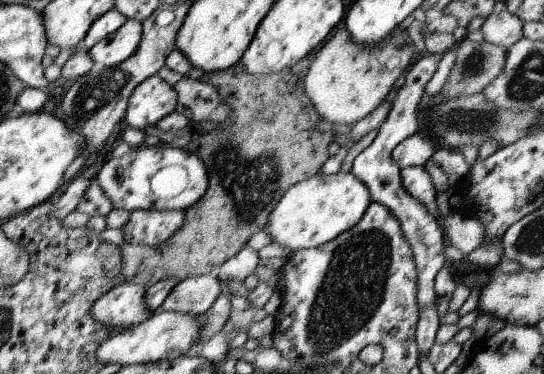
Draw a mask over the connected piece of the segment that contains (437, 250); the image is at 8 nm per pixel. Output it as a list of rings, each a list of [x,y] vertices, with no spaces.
[[[426,52],[422,56],[415,65],[410,65],[408,71],[405,71],[404,84],[397,90],[394,102],[391,105],[390,111],[388,111],[388,116],[378,128],[378,133],[372,143],[354,157],[350,173],[366,185],[371,202],[381,204],[396,217],[396,220],[400,223],[403,237],[410,245],[418,273],[416,300],[419,317],[415,330],[415,343],[418,353],[427,355],[434,343],[435,334],[439,327],[434,304],[437,296],[433,291],[433,277],[446,263],[443,251],[443,235],[440,229],[438,229],[435,217],[430,216],[424,205],[410,197],[402,188],[399,175],[400,170],[391,161],[392,149],[400,141],[411,137],[417,131],[415,113],[418,111],[418,107],[423,104],[424,100],[422,97],[426,83],[432,78],[441,59],[438,55]]]

